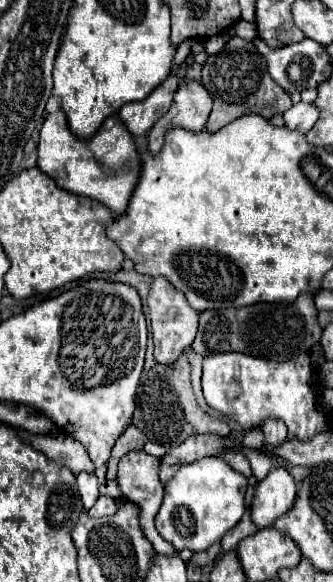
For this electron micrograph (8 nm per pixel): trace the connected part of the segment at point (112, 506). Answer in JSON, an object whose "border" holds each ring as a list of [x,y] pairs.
{"border":[[[101,494],[99,500],[95,502],[95,506],[93,506],[87,514],[93,516],[93,518],[103,518],[103,516],[111,516],[111,514],[115,514],[117,508],[119,508],[119,504],[117,504],[115,498]]]}

